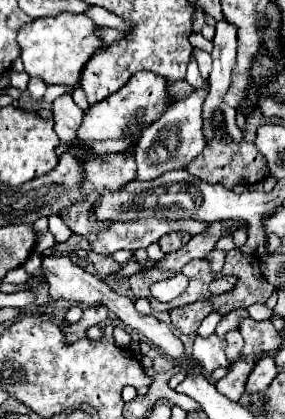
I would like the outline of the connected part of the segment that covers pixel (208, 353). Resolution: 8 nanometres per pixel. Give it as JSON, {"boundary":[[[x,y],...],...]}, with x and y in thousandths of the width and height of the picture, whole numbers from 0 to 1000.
{"boundary":[[[754,795],[733,804],[691,804],[677,823],[677,852],[712,866],[712,881],[726,890],[782,876],[796,881],[811,866],[789,852],[789,809],[761,804]]]}

